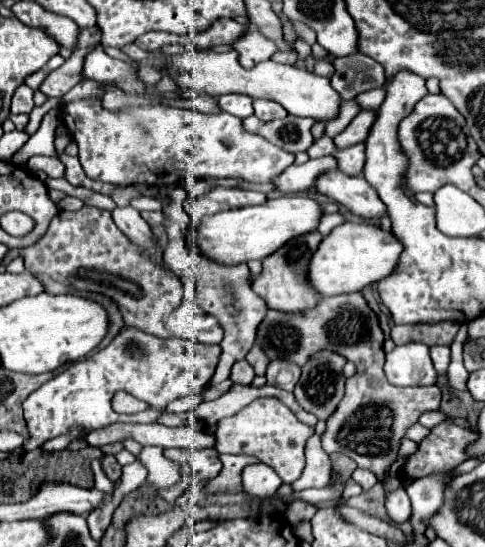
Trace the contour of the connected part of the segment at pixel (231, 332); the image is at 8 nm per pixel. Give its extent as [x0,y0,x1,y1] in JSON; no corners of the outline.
[163,201,267,383]

